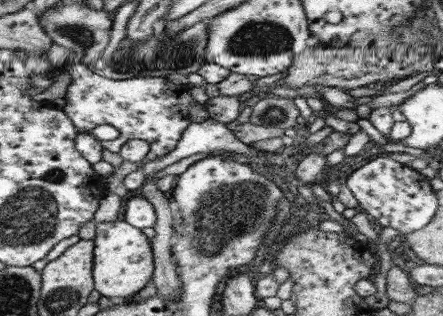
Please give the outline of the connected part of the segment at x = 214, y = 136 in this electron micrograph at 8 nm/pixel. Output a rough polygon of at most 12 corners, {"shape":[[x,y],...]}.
{"shape":[[190,122],[172,151],[144,162],[148,177],[202,151],[233,151],[245,161],[266,154],[240,142],[226,124]]}

